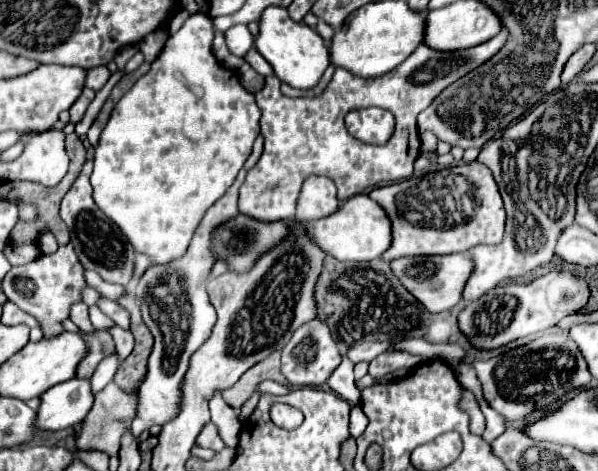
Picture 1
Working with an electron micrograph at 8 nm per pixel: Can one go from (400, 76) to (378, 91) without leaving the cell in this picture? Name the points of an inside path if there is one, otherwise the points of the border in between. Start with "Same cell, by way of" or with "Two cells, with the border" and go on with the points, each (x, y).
Same cell, by way of (391, 83)

